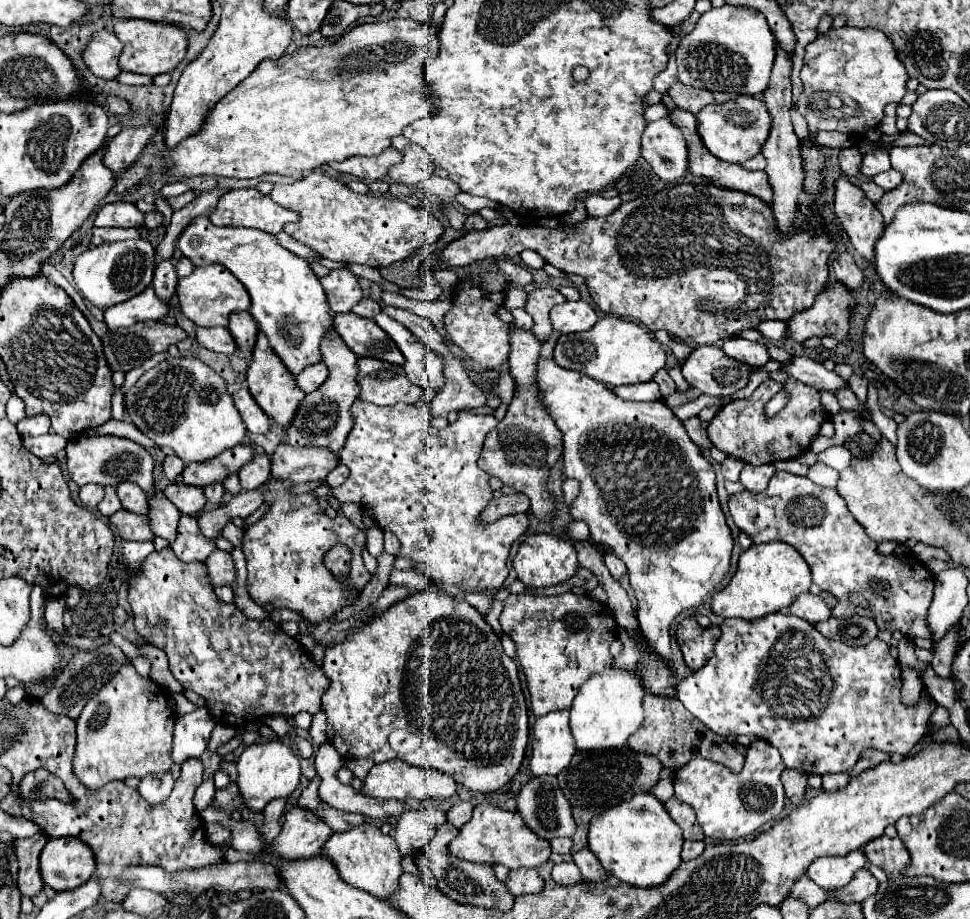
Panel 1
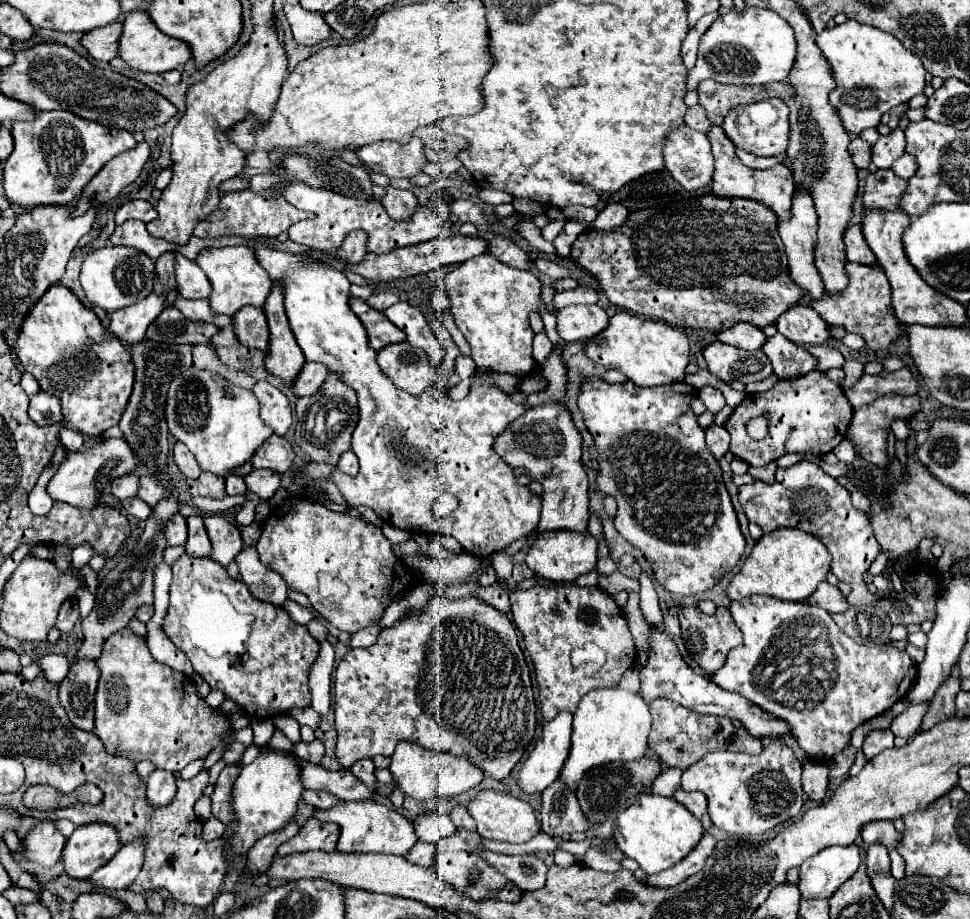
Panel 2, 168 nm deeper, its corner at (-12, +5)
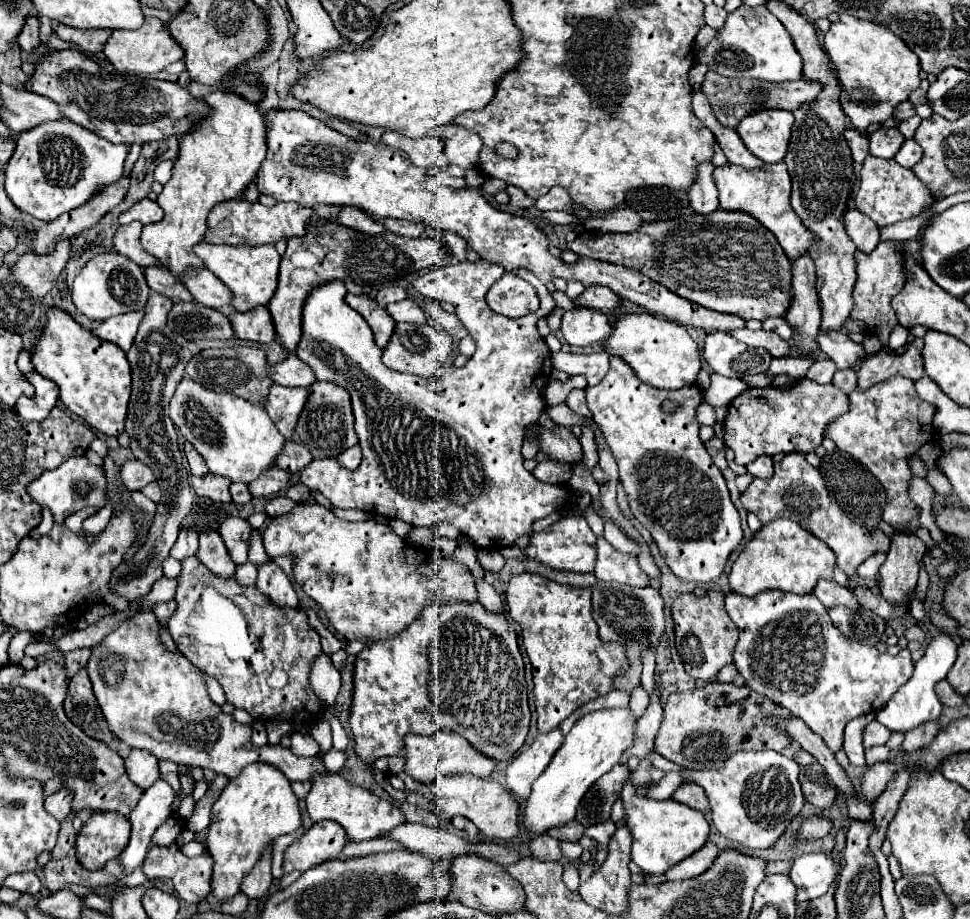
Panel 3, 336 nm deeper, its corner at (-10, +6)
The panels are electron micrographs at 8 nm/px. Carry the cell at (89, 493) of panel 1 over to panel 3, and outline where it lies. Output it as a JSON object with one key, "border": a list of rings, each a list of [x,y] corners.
{"border":[[[132,458],[132,460],[126,460],[122,470],[120,470],[120,476],[122,476],[122,482],[124,486],[132,492],[132,490],[142,490],[146,484],[154,482],[156,476],[154,472],[150,470],[150,466],[146,466],[144,462]]]}

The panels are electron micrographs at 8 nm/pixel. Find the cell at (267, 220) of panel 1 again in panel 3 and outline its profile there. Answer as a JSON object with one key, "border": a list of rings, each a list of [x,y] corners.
{"border":[[[228,200],[222,202],[212,210],[208,216],[208,234],[206,242],[210,244],[232,244],[232,246],[260,246],[260,244],[276,244],[278,240],[288,238],[300,238],[306,234],[306,226],[312,218],[314,210],[300,206],[296,202],[278,202],[272,208],[266,208],[264,204],[256,202],[250,204],[246,200]]]}

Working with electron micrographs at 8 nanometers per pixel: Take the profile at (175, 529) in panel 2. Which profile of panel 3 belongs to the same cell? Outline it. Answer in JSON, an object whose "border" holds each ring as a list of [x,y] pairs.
{"border":[[[180,530],[170,556],[176,560],[184,560],[188,556],[196,556],[196,552],[198,552],[198,534],[192,534],[190,530]]]}

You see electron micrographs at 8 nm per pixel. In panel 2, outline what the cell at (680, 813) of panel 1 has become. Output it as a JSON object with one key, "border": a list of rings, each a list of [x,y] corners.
{"border":[[[678,789],[674,793],[674,799],[678,803],[682,803],[694,817],[702,819],[706,815],[706,795],[702,795],[702,793],[688,793],[684,789]]]}

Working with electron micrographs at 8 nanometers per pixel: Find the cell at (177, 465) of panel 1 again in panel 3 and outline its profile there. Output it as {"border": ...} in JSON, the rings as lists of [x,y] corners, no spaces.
{"border":[[[186,442],[186,444],[184,444],[184,452],[186,452],[186,458],[188,458],[190,472],[192,472],[194,476],[206,476],[206,474],[208,474],[208,466],[206,466],[204,458],[198,454],[198,450],[196,450],[190,442]]]}

